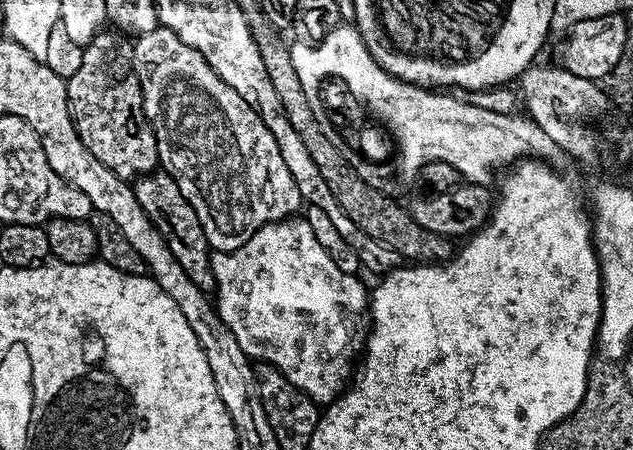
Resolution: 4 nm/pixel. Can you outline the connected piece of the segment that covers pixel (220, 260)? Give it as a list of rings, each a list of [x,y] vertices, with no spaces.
[[[291,217],[281,219],[278,223],[266,223],[259,231],[252,233],[252,237],[244,245],[240,245],[240,249],[214,251],[210,257],[210,268],[214,274],[216,296],[218,295],[216,310],[222,323],[228,325],[228,329],[234,334],[236,341],[240,341],[240,349],[244,349],[244,353],[250,356],[251,360],[271,363],[280,374],[288,377],[288,381],[292,381],[292,385],[296,385],[296,389],[300,389],[305,395],[310,396],[315,403],[319,405],[333,403],[342,394],[348,383],[342,378],[342,363],[352,361],[350,338],[354,335],[354,313],[365,312],[368,307],[370,295],[368,287],[366,291],[365,285],[361,283],[361,278],[358,275],[344,273],[344,269],[340,269],[336,265],[336,261],[332,261],[332,257],[328,257],[328,253],[324,253],[320,241],[316,241],[316,233],[312,233],[312,225],[308,225],[308,221],[304,217]]]

